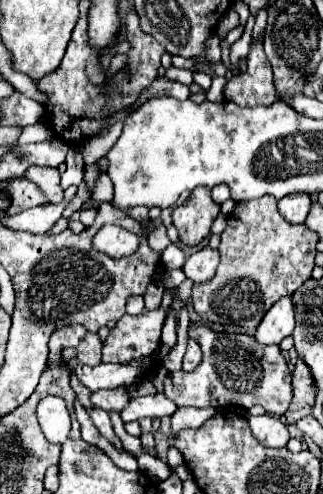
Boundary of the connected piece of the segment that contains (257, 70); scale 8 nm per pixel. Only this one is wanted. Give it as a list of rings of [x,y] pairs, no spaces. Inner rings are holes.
[[[252,38],[246,74],[232,76],[224,88],[228,100],[238,106],[268,106],[278,100],[272,80],[272,68],[262,48],[262,38]]]

